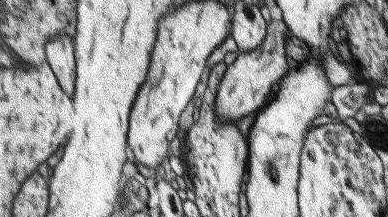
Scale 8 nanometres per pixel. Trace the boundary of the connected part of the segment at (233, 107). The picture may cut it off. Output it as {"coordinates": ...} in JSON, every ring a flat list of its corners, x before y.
{"coordinates":[[271,20,266,25,266,36,254,50,237,52,232,64,226,66,215,96,214,114,218,121,234,123,243,116,257,112,265,104,264,98,271,91,272,84,278,83,289,71,284,48,285,36,290,35,283,21]]}

